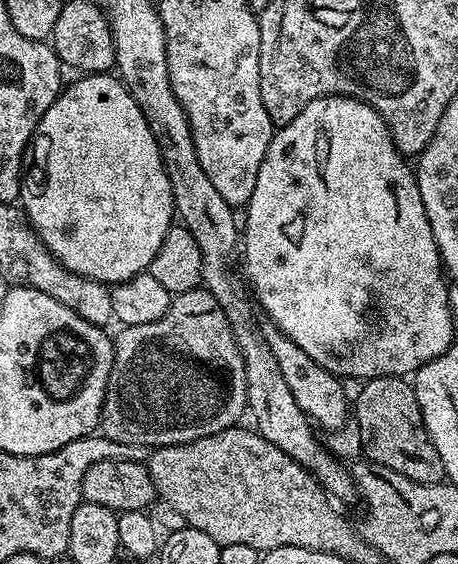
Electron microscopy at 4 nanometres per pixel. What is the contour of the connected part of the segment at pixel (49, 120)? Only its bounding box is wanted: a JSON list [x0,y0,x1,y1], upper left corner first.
[19,73,174,285]

